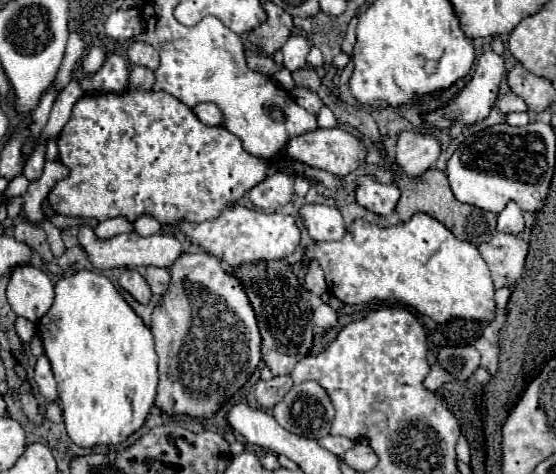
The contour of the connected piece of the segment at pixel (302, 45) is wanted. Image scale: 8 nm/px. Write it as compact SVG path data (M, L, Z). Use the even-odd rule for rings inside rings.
M291 36L281 48L281 52L285 56L285 60L283 60L285 68L291 72L297 68L305 68L307 66L305 58L307 58L309 50L311 50L311 44L305 36Z

